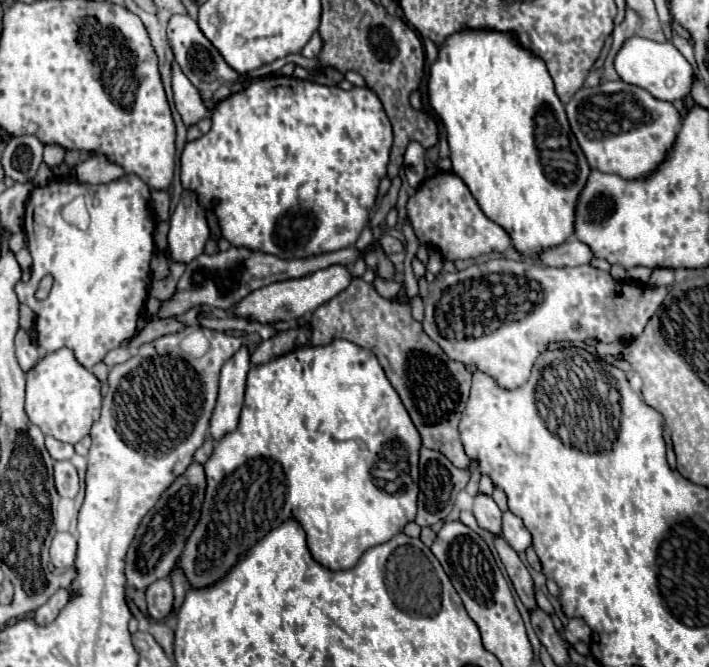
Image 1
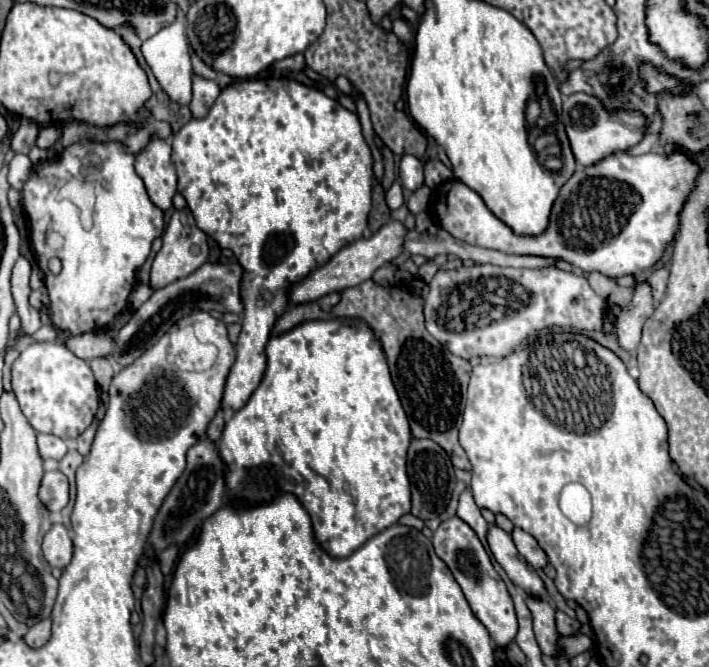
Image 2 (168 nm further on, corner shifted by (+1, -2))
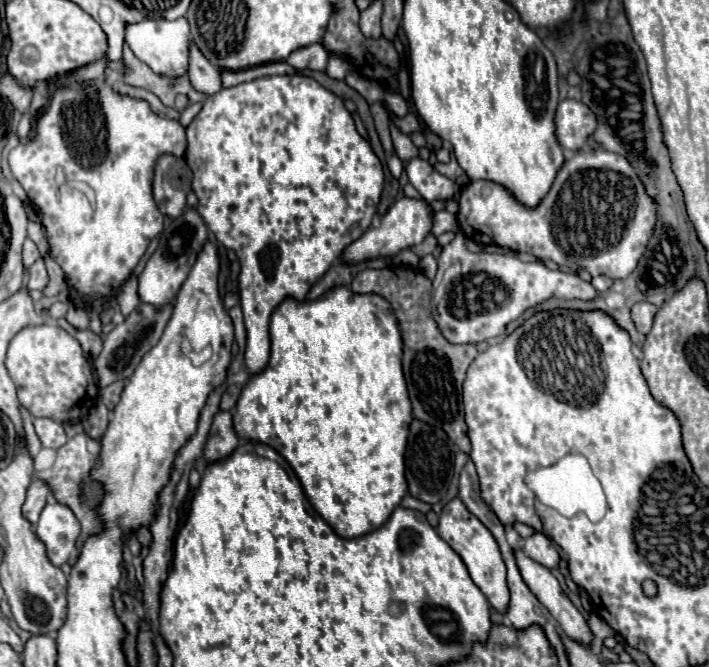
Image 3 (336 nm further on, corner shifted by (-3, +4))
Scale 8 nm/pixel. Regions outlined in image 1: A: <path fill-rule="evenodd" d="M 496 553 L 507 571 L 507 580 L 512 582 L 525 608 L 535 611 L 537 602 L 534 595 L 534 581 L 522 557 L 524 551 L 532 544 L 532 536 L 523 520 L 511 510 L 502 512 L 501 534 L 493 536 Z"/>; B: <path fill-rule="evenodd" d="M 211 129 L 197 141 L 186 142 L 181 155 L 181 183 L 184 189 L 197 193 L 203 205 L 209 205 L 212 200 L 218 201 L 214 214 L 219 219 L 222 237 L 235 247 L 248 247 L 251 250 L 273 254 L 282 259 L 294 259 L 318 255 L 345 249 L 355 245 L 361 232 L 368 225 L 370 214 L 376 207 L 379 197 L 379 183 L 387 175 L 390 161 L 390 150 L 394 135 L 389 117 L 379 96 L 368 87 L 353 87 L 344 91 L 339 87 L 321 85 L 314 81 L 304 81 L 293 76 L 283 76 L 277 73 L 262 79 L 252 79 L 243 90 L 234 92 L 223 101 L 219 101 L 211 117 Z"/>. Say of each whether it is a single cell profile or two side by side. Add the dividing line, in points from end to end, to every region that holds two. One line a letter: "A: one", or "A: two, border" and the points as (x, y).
A: two, border (500, 535), (510, 545), (521, 555)
B: one

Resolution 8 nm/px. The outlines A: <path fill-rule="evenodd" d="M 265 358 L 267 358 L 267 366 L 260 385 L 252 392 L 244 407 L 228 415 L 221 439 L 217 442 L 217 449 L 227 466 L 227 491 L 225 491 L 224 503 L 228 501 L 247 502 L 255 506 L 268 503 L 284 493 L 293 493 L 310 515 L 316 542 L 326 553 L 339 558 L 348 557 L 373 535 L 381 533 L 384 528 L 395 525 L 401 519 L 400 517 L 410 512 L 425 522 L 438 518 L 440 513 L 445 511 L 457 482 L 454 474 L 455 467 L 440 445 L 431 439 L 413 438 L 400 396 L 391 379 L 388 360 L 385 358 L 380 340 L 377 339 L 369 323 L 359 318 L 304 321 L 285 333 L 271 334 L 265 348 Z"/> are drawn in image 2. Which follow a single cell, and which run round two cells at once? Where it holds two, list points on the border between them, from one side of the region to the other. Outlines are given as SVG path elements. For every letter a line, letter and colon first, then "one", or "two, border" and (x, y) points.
A: two, border (412, 437), (406, 451), (406, 473), (409, 480), (411, 511)

